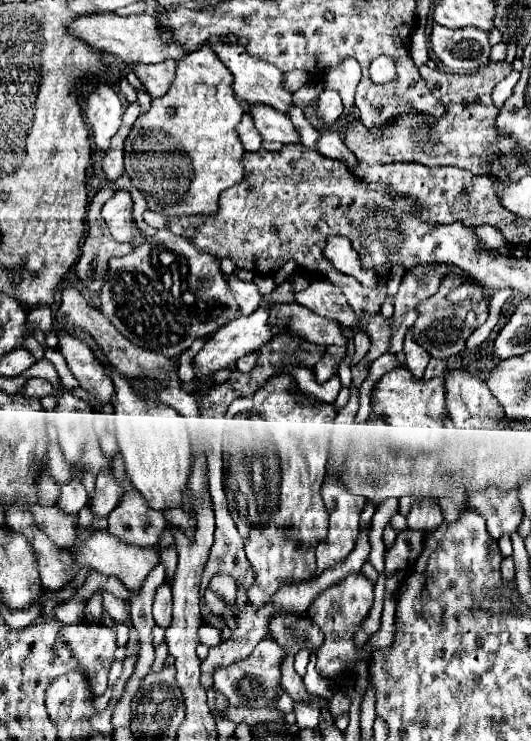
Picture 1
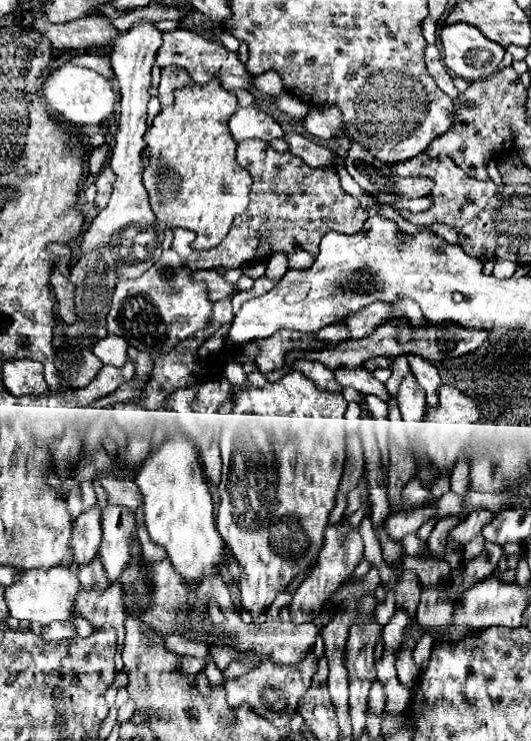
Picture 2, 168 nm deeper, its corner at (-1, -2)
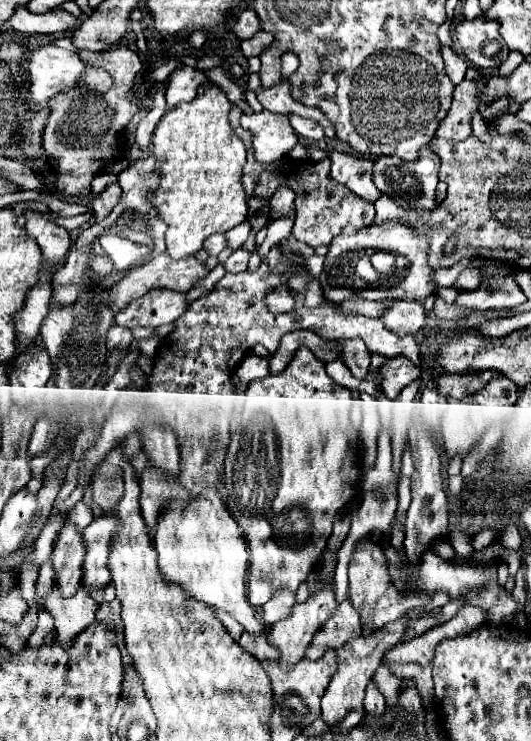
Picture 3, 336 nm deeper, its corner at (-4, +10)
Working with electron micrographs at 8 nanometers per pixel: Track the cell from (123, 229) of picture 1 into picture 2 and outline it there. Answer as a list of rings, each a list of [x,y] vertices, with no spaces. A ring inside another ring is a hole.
[[[139,22],[125,36],[119,36],[111,46],[111,66],[121,84],[121,92],[123,92],[123,98],[119,102],[119,110],[121,110],[119,132],[115,136],[113,156],[109,162],[117,180],[113,182],[113,194],[111,194],[107,208],[99,212],[99,216],[91,222],[89,230],[83,234],[83,240],[81,240],[81,254],[89,252],[89,250],[99,250],[103,264],[115,264],[115,260],[109,260],[111,238],[119,238],[119,234],[131,224],[139,224],[139,226],[155,224],[155,214],[149,206],[149,196],[143,186],[141,154],[147,148],[147,144],[143,140],[143,134],[147,130],[147,122],[145,122],[147,102],[149,102],[147,90],[151,86],[151,68],[155,64],[155,56],[157,56],[157,50],[161,44],[163,44],[161,32],[155,30],[151,26],[151,22]]]

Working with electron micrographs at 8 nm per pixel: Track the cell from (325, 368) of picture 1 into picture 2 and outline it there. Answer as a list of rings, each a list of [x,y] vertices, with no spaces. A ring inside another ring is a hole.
[[[363,366],[353,368],[353,370],[337,368],[337,370],[335,370],[335,376],[337,376],[337,382],[339,382],[339,384],[351,386],[351,388],[355,388],[355,390],[361,392],[361,394],[375,394],[375,396],[379,396],[383,402],[389,402],[389,398],[391,398],[389,392],[387,392],[387,388],[385,388],[385,384],[377,382],[377,380],[373,378],[373,374],[371,374],[367,368],[363,368]]]

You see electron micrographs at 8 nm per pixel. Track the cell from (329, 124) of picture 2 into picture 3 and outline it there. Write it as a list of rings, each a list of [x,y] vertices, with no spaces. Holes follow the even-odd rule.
[[[290,116],[290,124],[296,130],[296,134],[304,136],[308,142],[318,142],[324,138],[324,128],[310,118],[302,118],[302,116]]]

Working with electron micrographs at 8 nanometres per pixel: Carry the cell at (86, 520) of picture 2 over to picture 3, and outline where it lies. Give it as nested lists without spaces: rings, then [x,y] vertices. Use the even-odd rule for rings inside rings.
[[[66,522],[58,540],[54,542],[54,552],[52,552],[56,580],[64,596],[72,596],[82,580],[82,556],[86,556],[82,534],[78,532],[76,524]]]

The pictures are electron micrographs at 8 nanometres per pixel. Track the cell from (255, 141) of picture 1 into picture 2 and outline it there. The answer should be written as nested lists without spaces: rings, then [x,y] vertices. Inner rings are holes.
[[[253,106],[237,108],[229,118],[229,130],[237,143],[254,138],[271,142],[275,138],[283,138],[285,134],[283,128],[269,114]]]

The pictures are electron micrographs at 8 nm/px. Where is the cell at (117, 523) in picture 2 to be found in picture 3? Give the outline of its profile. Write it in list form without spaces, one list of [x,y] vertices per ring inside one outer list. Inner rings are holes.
[[[98,516],[84,530],[86,558],[84,558],[84,578],[82,584],[88,588],[106,586],[110,582],[108,556],[110,556],[110,536],[114,536],[118,520],[114,516]]]

